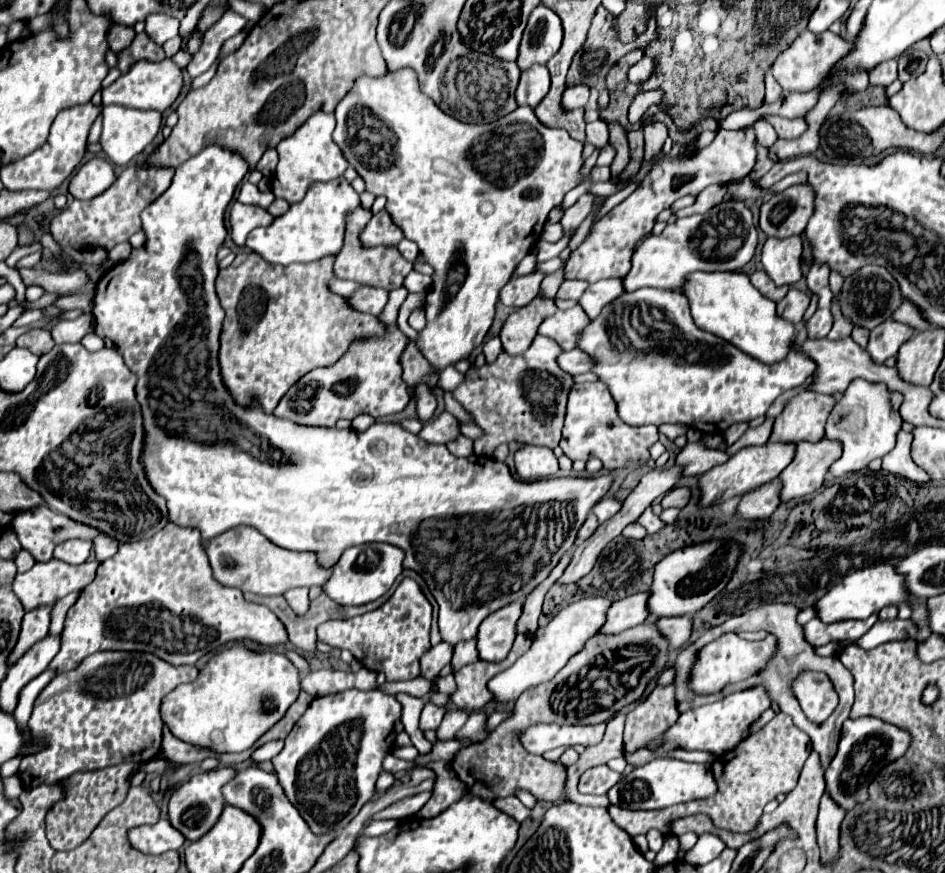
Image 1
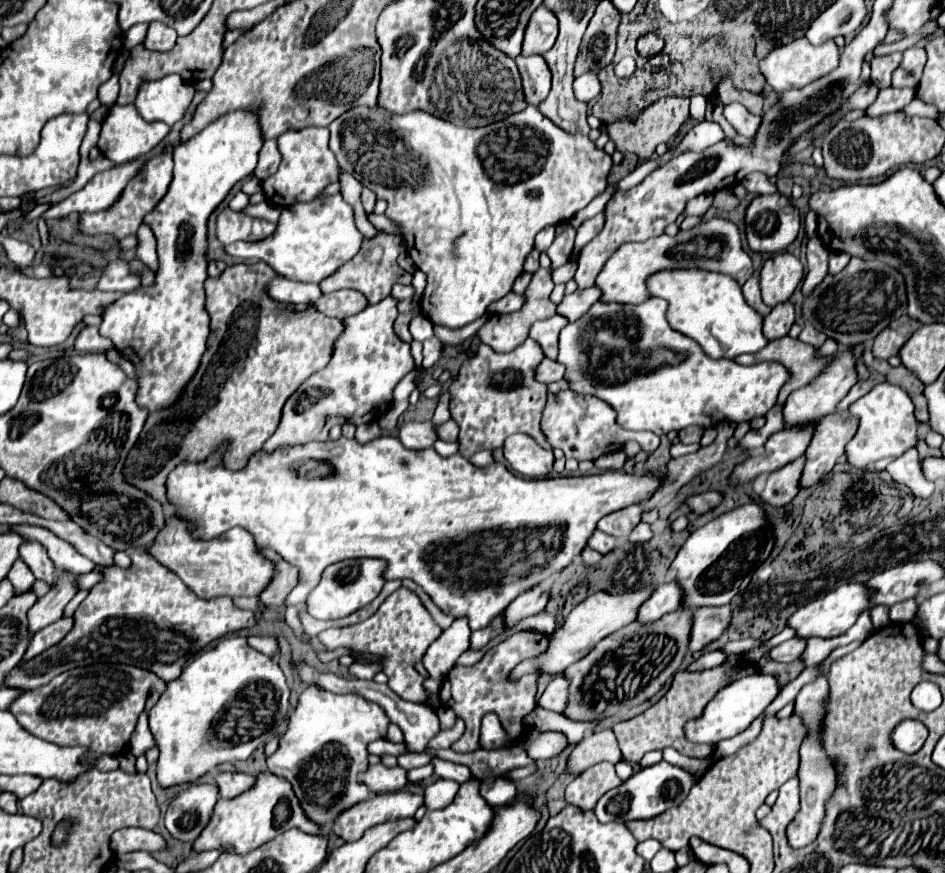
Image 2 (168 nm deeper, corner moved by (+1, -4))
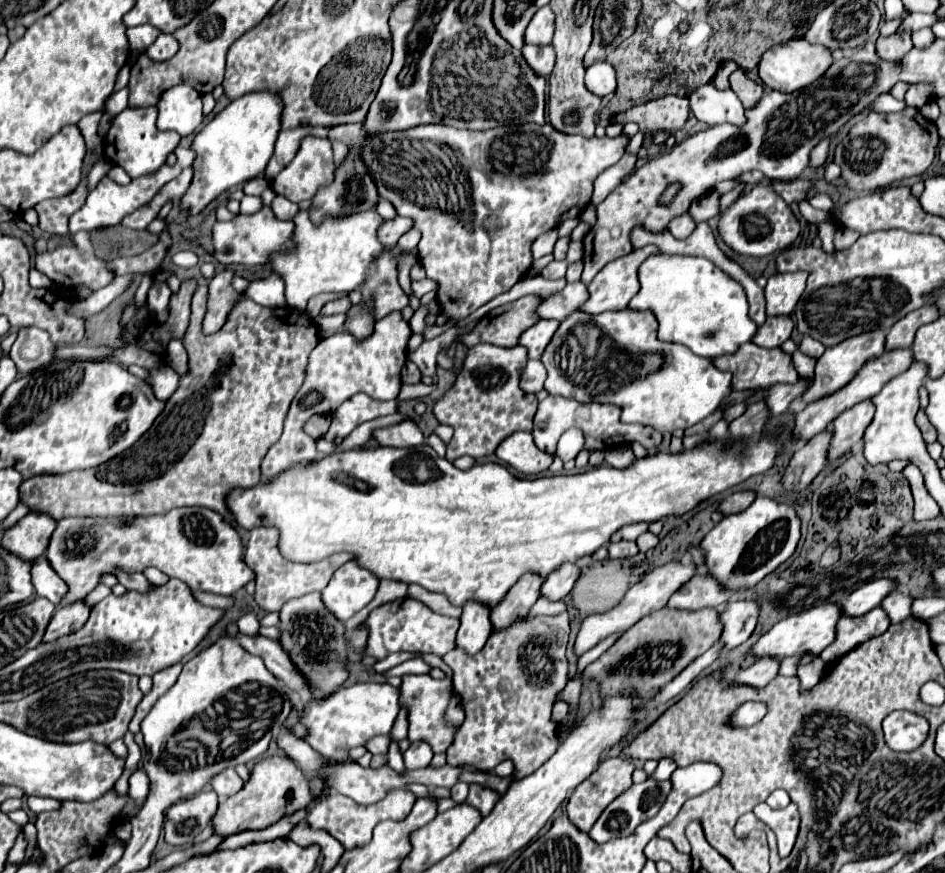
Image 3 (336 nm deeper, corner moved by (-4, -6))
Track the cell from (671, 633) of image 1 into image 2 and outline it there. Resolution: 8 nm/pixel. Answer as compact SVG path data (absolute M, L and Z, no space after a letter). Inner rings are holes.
M730 605L724 607L698 607L696 619L692 625L692 643L690 651L702 651L712 641L720 639L726 627L732 621L732 609Z

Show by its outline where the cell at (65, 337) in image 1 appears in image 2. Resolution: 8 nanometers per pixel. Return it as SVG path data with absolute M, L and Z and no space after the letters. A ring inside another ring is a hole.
M86 327L80 331L78 339L76 339L76 349L78 351L100 351L100 353L106 353L106 351L112 351L114 345L110 339L102 337L98 333L98 327Z

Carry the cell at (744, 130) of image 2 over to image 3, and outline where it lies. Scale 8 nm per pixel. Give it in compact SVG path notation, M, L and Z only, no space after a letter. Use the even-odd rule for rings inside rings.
M709 83L699 87L695 93L691 93L689 101L693 115L699 121L705 121L709 125L719 125L719 123L745 125L745 107L731 89L717 91Z

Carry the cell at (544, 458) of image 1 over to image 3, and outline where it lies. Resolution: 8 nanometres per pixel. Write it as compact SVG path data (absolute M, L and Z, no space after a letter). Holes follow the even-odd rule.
M513 433L511 437L507 437L495 451L495 455L515 467L519 473L523 475L537 475L549 469L549 465L553 463L555 455L545 453L541 449L537 449L531 433Z

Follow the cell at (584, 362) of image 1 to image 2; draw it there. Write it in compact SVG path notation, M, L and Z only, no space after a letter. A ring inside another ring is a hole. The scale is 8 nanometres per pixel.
M542 359L540 365L536 367L536 381L540 383L552 383L552 381L560 381L564 375L564 367L560 367L556 361L552 359Z

